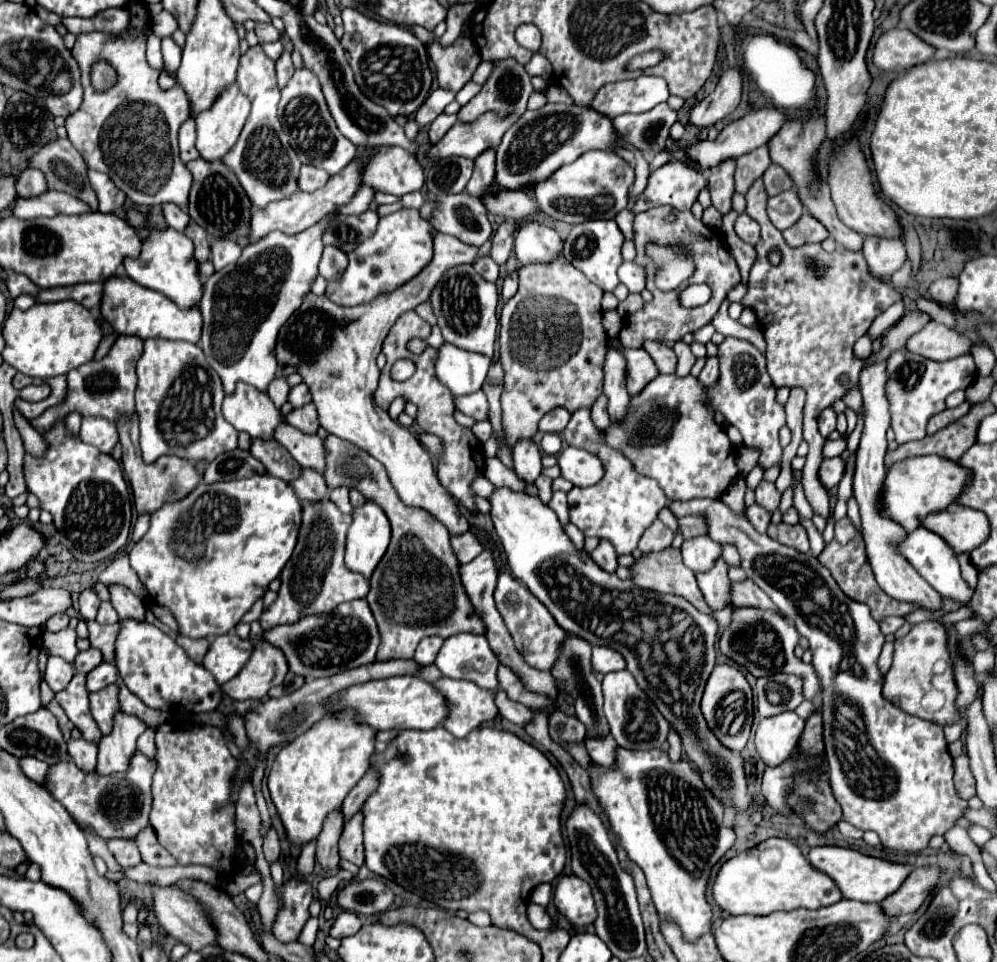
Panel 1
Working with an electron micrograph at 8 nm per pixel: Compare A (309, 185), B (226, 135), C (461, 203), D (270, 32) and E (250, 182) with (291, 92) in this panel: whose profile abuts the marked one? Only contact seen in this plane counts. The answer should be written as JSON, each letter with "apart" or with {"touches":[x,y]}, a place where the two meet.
{"A":{"touches":[318,167]},"B":"apart","C":"apart","D":"apart","E":{"touches":[286,132]}}

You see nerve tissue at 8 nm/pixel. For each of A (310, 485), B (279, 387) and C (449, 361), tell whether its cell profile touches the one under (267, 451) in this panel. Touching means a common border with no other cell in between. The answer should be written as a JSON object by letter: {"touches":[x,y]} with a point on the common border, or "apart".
{"A":{"touches":[296,477]},"B":"apart","C":"apart"}

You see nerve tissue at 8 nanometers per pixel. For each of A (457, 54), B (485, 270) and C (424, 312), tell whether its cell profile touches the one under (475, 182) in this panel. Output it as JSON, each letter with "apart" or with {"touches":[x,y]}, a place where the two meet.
{"A":"apart","B":"apart","C":"apart"}

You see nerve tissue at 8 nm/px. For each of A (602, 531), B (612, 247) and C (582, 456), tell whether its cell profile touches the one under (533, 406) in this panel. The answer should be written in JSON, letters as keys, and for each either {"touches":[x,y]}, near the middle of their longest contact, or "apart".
{"A":{"touches":[580,407]},"B":{"touches":[582,273]},"C":"apart"}

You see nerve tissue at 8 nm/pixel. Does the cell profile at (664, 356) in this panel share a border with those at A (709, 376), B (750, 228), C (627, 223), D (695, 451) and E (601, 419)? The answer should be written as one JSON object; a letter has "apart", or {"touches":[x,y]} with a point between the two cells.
{"A":"apart","B":"apart","C":"apart","D":{"touches":[666,374]},"E":"apart"}

